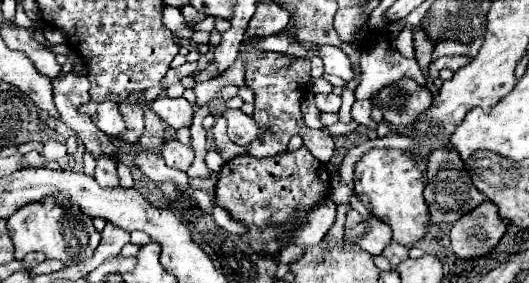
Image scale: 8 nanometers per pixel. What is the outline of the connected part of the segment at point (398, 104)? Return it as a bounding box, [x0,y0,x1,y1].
[372,77,432,127]

